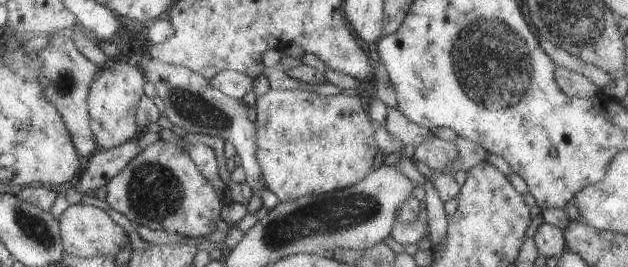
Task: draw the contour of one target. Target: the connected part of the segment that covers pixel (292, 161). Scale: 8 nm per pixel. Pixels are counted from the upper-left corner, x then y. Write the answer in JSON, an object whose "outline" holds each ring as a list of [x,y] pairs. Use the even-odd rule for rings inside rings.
{"outline":[[[269,88],[267,93],[256,97],[256,116],[252,124],[255,128],[256,145],[254,158],[260,167],[264,185],[281,202],[288,202],[306,195],[321,195],[331,190],[341,190],[359,183],[372,171],[373,157],[377,146],[373,138],[373,126],[368,113],[361,107],[359,95],[353,92],[324,96],[312,91]]]}

